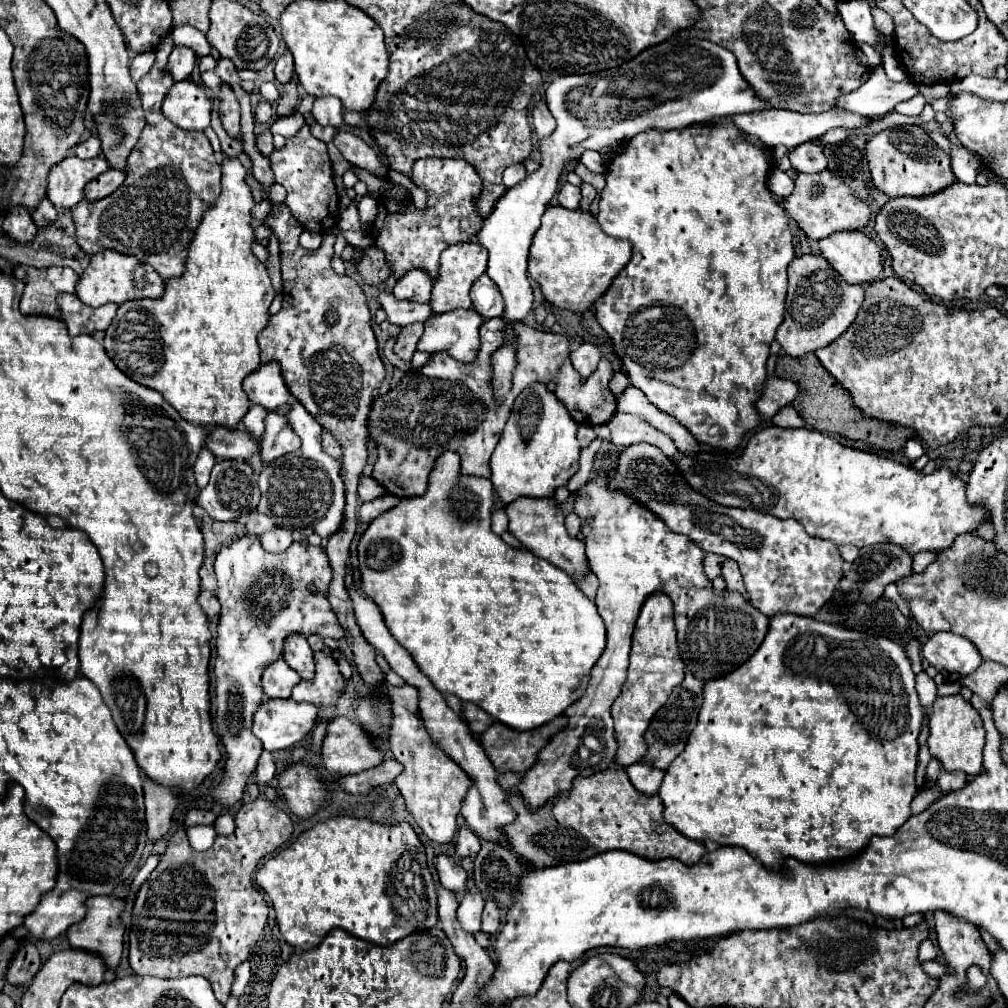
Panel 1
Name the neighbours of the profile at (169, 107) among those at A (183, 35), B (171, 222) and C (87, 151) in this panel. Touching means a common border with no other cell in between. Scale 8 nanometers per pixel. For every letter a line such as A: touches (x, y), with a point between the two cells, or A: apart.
A: apart
B: touches (170, 120)
C: apart

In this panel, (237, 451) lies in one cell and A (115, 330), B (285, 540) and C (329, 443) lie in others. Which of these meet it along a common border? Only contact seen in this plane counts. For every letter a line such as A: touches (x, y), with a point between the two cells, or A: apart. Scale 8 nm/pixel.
A: touches (225, 426)
B: apart
C: apart

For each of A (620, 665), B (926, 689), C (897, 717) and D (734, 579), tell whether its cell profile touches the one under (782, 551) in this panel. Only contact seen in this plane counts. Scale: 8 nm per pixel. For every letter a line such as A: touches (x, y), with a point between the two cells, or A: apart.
A: touches (654, 513)
B: apart
C: touches (791, 613)
D: touches (741, 575)

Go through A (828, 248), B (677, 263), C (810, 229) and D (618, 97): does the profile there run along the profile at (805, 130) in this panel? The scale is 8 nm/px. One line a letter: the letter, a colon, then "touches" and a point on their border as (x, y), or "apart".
A: apart
B: touches (738, 126)
C: apart
D: touches (751, 112)

